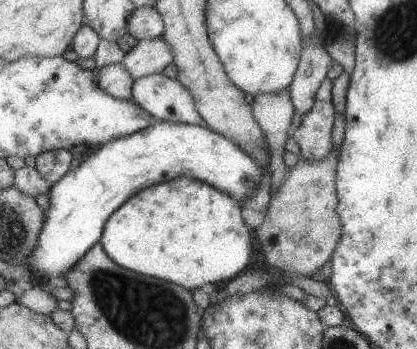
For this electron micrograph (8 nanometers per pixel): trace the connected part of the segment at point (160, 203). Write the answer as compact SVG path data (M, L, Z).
M190 175L178 176L173 180L160 182L159 184L154 184L140 190L131 196L127 202L124 202L119 208L115 209L115 212L109 217L109 220L107 220L105 224L100 243L103 244L105 252L113 262L116 262L120 267L139 273L140 275L158 278L192 290L201 288L204 284L217 286L220 283L226 283L233 279L249 264L249 256L251 256L253 250L251 244L252 234L243 221L243 214L241 214L242 207L242 204L239 204L235 198L227 196L225 192L219 192L217 188L213 188L209 186L209 184L205 184L197 179L192 179Z

